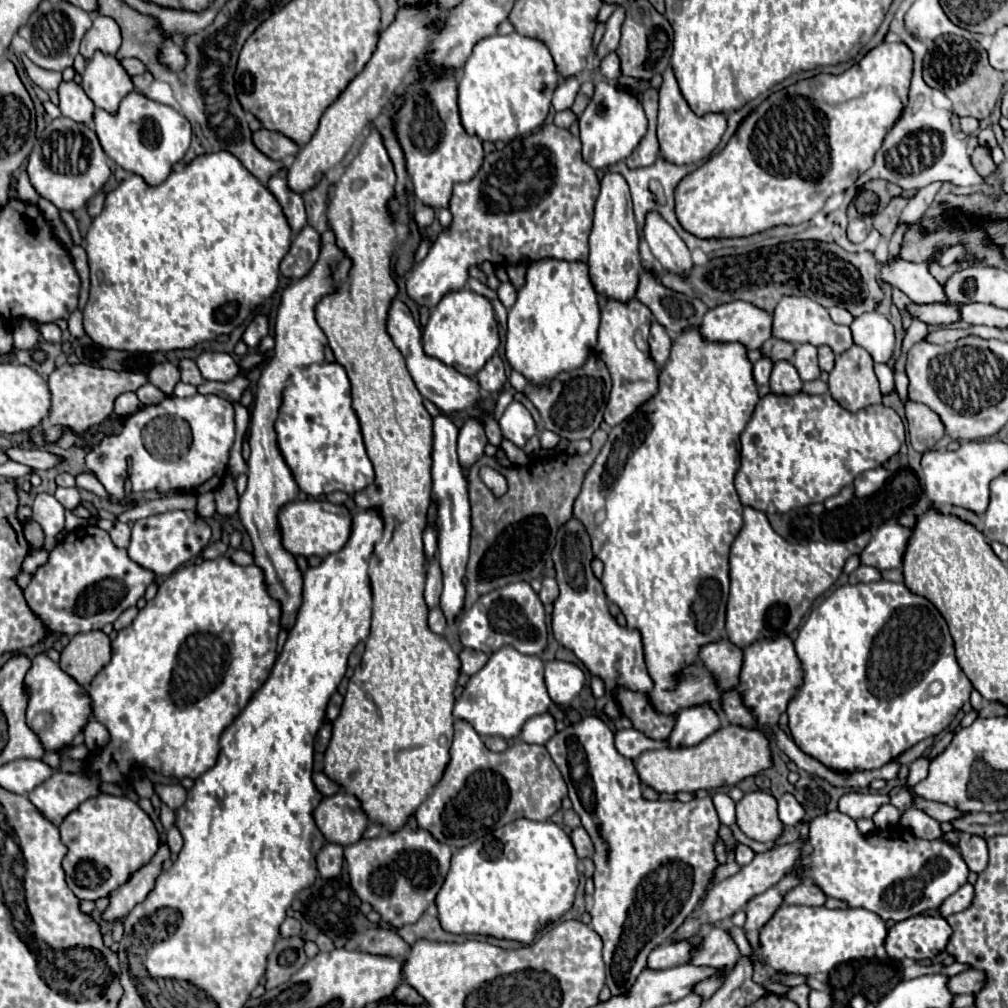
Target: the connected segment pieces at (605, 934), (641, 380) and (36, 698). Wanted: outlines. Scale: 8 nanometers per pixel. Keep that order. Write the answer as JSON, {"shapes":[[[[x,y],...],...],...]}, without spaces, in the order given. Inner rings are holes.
{"shapes":[[[[596,715],[582,717],[578,723],[570,723],[562,731],[556,731],[546,749],[568,783],[568,797],[572,799],[574,811],[580,815],[582,827],[590,833],[596,847],[592,857],[596,865],[596,891],[590,925],[604,941],[602,955],[606,963],[608,989],[612,995],[626,995],[636,977],[646,969],[648,955],[678,931],[702,899],[718,865],[714,857],[714,841],[718,839],[720,821],[710,795],[688,803],[646,801],[642,797],[642,785],[634,763],[616,751],[612,729]]],[[[636,299],[628,303],[620,301],[606,301],[600,309],[602,319],[600,319],[600,331],[598,331],[598,345],[596,345],[596,355],[606,363],[610,377],[612,377],[612,393],[608,401],[608,411],[604,413],[604,421],[614,427],[622,423],[626,417],[630,417],[642,403],[646,403],[650,397],[658,393],[658,375],[660,367],[636,347],[634,335],[640,331],[642,337],[648,335],[648,325],[650,325],[650,311]]],[[[36,655],[26,677],[30,691],[28,703],[28,727],[38,735],[40,743],[48,751],[62,749],[72,743],[72,739],[84,731],[86,723],[92,719],[92,701],[86,687],[78,685],[74,677],[64,673],[58,663],[46,655]]]]}

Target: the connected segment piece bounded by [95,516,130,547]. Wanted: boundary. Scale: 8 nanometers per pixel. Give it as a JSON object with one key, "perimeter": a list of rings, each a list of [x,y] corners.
{"perimeter":[[[98,518],[97,526],[102,527],[104,531],[108,531],[108,535],[112,537],[114,545],[116,547],[128,547],[130,545],[130,527],[126,523],[120,523],[120,521],[111,521]]]}

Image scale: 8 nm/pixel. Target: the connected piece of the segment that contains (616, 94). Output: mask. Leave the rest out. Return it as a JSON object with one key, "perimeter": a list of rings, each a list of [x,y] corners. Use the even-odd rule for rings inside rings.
{"perimeter":[[[596,81],[596,91],[580,115],[580,141],[582,141],[582,159],[594,169],[608,169],[610,165],[626,159],[646,133],[646,115],[638,97],[630,91],[624,91],[608,81]]]}

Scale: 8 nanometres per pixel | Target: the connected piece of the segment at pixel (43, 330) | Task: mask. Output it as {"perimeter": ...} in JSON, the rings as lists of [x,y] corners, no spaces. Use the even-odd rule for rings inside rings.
{"perimeter":[[[38,323],[38,333],[40,337],[44,337],[48,343],[58,343],[62,333],[60,327],[56,323]]]}

